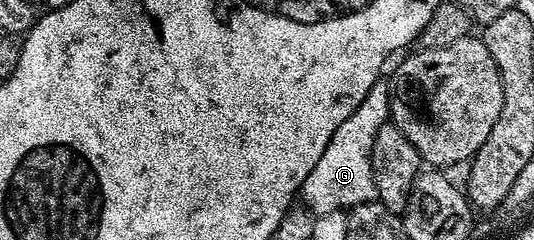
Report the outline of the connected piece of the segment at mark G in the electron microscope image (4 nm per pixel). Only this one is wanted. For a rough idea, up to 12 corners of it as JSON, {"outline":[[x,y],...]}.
{"outline":[[389,85],[333,130],[299,196],[314,217],[372,204],[375,134]]}

